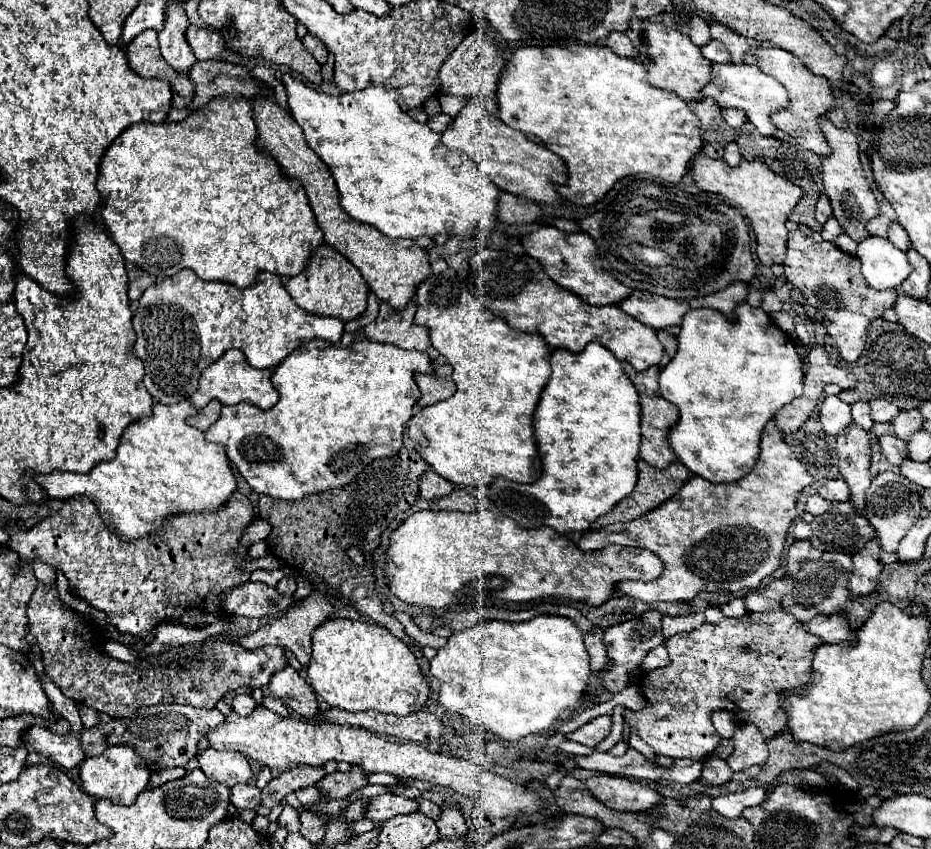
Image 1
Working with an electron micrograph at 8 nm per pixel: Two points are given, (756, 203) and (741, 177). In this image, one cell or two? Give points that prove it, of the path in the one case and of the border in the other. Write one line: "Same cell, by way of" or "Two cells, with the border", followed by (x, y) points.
Same cell, by way of (745, 189)

